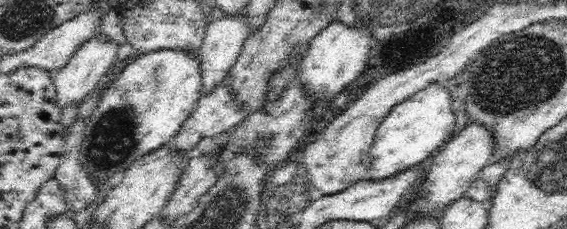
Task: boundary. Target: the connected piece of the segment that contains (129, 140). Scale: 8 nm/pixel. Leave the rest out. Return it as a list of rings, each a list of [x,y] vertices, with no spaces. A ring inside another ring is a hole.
[[[158,49],[158,51],[141,54],[139,58],[136,58],[119,72],[117,79],[113,79],[108,88],[105,87],[101,91],[101,98],[98,101],[97,107],[95,107],[93,114],[86,119],[84,139],[80,148],[80,159],[82,159],[84,170],[90,177],[94,177],[96,185],[104,188],[104,183],[109,179],[109,177],[112,177],[116,172],[126,170],[135,161],[135,159],[138,159],[138,157],[143,157],[144,155],[154,151],[154,149],[160,149],[162,145],[172,143],[185,119],[195,109],[197,101],[200,99],[202,94],[202,89],[201,63],[198,54],[191,53],[191,51],[182,51],[181,49]]]

